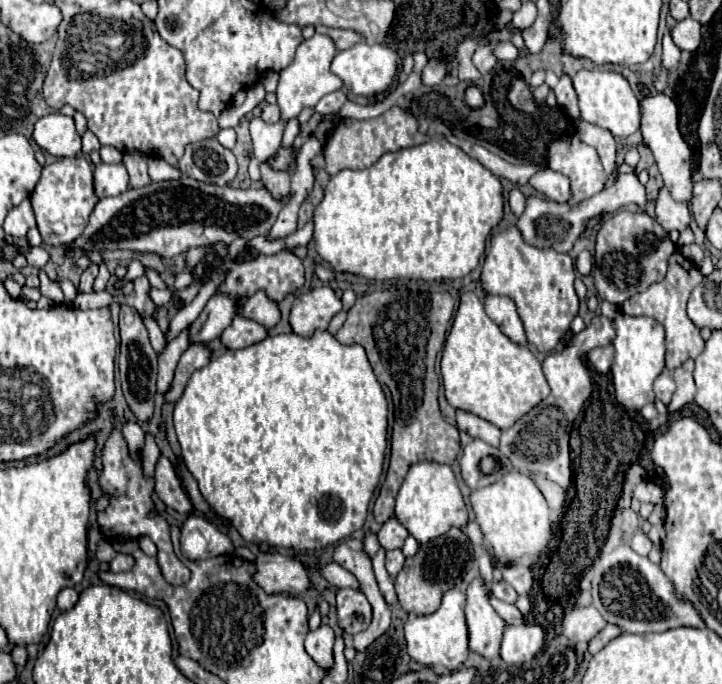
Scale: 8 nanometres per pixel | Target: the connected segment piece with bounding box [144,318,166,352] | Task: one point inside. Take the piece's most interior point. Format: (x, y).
(157, 338)

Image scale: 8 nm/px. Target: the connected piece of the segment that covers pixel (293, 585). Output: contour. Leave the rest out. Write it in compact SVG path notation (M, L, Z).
M260 552L256 558L256 582L266 592L282 592L302 596L312 588L308 566L296 560L294 554Z

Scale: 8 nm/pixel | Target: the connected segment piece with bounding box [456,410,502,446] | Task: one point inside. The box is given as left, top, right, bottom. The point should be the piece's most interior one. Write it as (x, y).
(477, 428)

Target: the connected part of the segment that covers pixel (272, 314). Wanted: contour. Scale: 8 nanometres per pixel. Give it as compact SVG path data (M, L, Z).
M258 290L256 294L252 294L246 300L246 304L240 308L240 314L250 320L256 320L258 324L262 324L266 328L274 328L280 322L278 304L274 300L270 300L264 290Z

